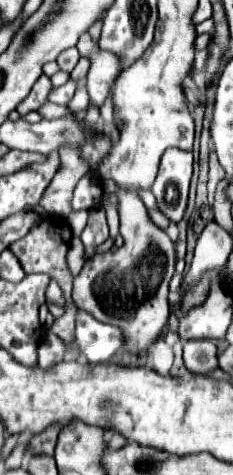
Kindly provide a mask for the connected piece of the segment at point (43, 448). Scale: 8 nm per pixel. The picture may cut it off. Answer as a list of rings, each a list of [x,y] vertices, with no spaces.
[[[48,428],[48,432],[40,432],[30,440],[32,454],[54,454],[54,446],[58,440],[60,428]]]

